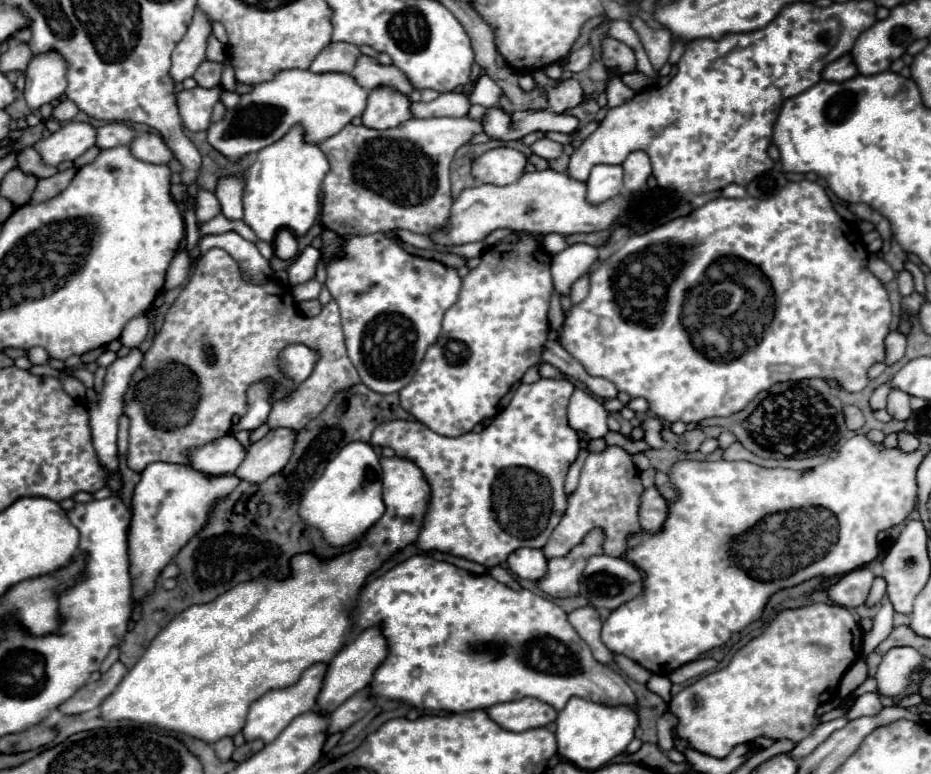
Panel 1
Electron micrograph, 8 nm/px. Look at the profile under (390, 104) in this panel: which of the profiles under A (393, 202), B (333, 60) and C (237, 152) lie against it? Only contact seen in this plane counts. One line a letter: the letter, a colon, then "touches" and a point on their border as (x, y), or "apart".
A: touches (387, 127)
B: apart
C: touches (366, 103)

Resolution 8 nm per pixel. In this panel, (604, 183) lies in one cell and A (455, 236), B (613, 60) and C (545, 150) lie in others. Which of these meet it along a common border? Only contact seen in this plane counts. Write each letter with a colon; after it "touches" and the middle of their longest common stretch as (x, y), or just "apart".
A: touches (592, 203)
B: apart
C: apart

